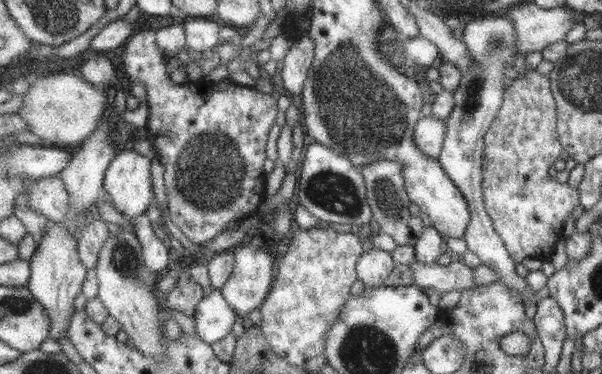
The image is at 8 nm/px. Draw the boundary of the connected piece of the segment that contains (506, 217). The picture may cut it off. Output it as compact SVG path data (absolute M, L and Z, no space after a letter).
M534 69L531 73L510 81L505 87L502 107L485 134L482 190L494 230L502 238L515 263L520 263L525 258L550 261L556 243L564 237L566 218L574 208L580 206L578 189L562 184L549 175L550 166L560 166L558 158L562 151L557 131L557 106L551 91L550 79Z

